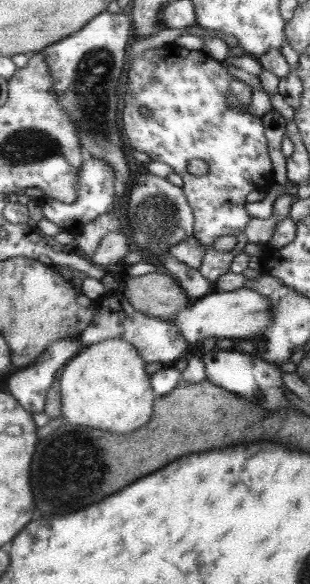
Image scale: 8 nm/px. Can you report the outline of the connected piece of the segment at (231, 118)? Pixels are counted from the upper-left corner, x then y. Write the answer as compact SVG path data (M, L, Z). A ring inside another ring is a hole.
M174 45L144 50L131 61L127 68L127 79L131 97L126 99L122 115L120 115L119 129L126 135L131 149L146 153L152 161L165 163L173 169L173 173L180 176L181 189L193 215L193 238L204 248L201 265L197 270L208 283L214 283L223 273L229 271L234 257L242 252L246 243L249 243L244 233L246 224L251 219L244 211L246 195L250 191L267 193L274 185L261 117L256 117L248 111L240 113L233 107L229 107L229 103L225 101L225 95L230 92L236 95L241 104L249 104L251 87L230 76L222 62L214 61L202 51L179 51ZM138 107L146 107L150 111L149 115L140 114ZM189 159L202 159L208 165L207 172L202 176L193 176L186 172ZM220 235L233 235L236 238L237 242L231 251L216 252L211 247Z

